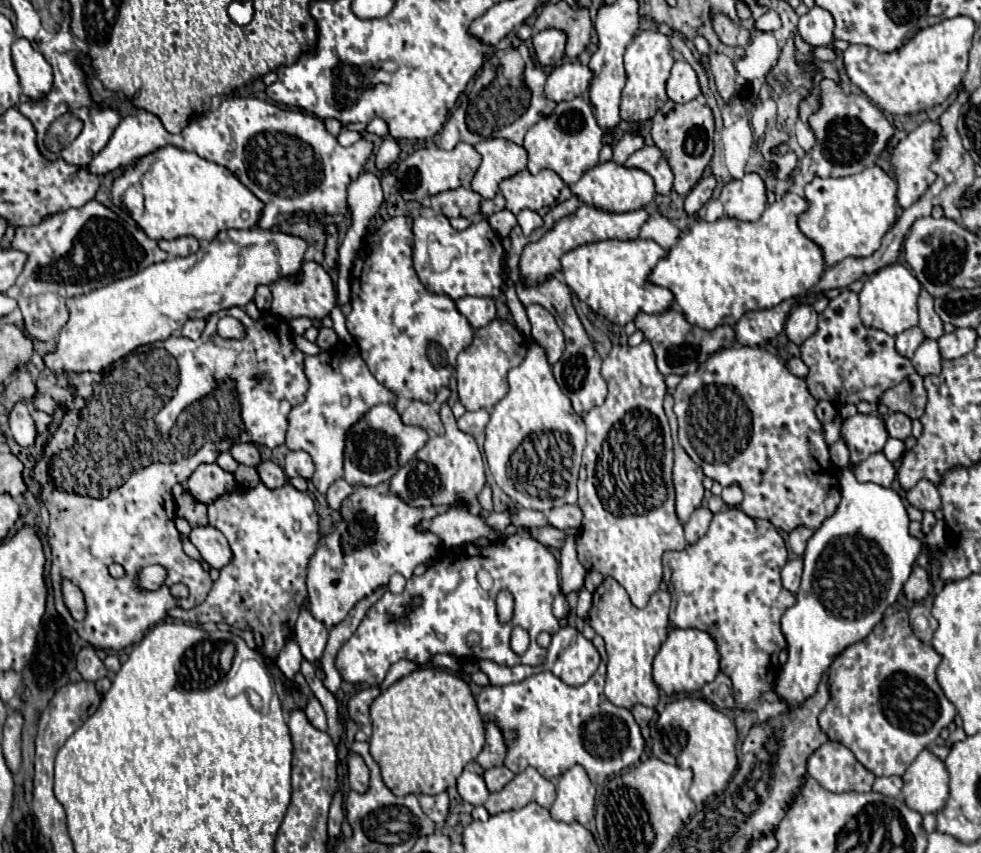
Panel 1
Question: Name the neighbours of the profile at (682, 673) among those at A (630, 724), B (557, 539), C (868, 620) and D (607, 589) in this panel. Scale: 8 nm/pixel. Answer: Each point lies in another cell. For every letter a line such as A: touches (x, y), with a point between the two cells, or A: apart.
A: apart
B: apart
C: apart
D: touches (653, 660)

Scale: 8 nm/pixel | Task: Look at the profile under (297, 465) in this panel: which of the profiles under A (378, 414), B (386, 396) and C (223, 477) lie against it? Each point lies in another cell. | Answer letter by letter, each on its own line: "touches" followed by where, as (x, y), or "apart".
A: apart
B: touches (309, 455)
C: apart

